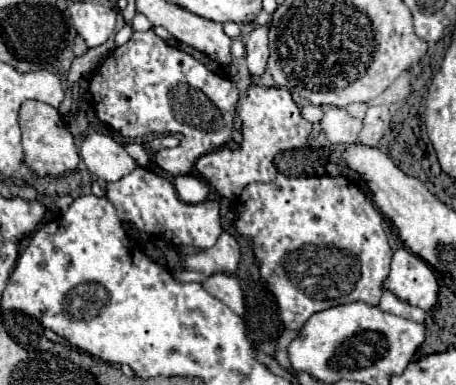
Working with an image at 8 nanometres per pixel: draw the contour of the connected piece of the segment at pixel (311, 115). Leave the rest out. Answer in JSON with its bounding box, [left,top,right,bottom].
[301,105,323,123]

